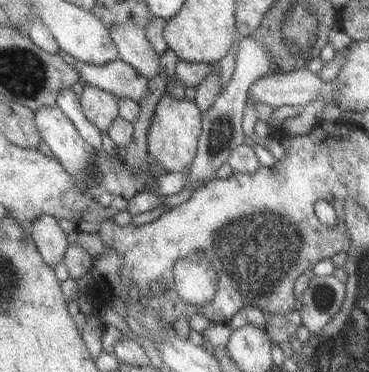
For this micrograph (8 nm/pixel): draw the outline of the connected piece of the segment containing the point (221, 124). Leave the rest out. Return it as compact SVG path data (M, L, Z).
M248 36L239 37L234 59L236 60L230 81L226 83L222 92L215 97L213 105L207 111L201 113L201 133L197 138L195 157L186 171L188 173L186 186L194 183L194 181L200 181L200 179L206 182L210 178L214 178L215 171L227 162L231 150L244 143L241 120L247 101L248 87L255 79L271 74L273 70L278 69L277 65L274 65L274 61L268 58L264 46L260 42L256 42L254 38L248 38Z

